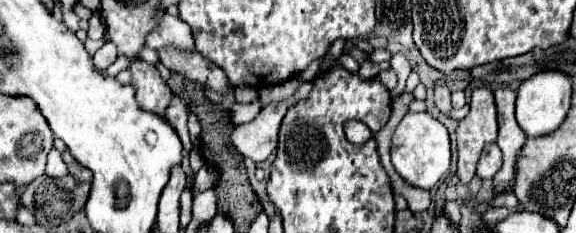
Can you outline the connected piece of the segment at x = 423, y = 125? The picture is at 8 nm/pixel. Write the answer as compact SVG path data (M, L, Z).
M407 113L393 133L391 163L397 169L397 173L413 187L419 189L435 187L449 173L451 165L447 127L433 119L429 113Z

